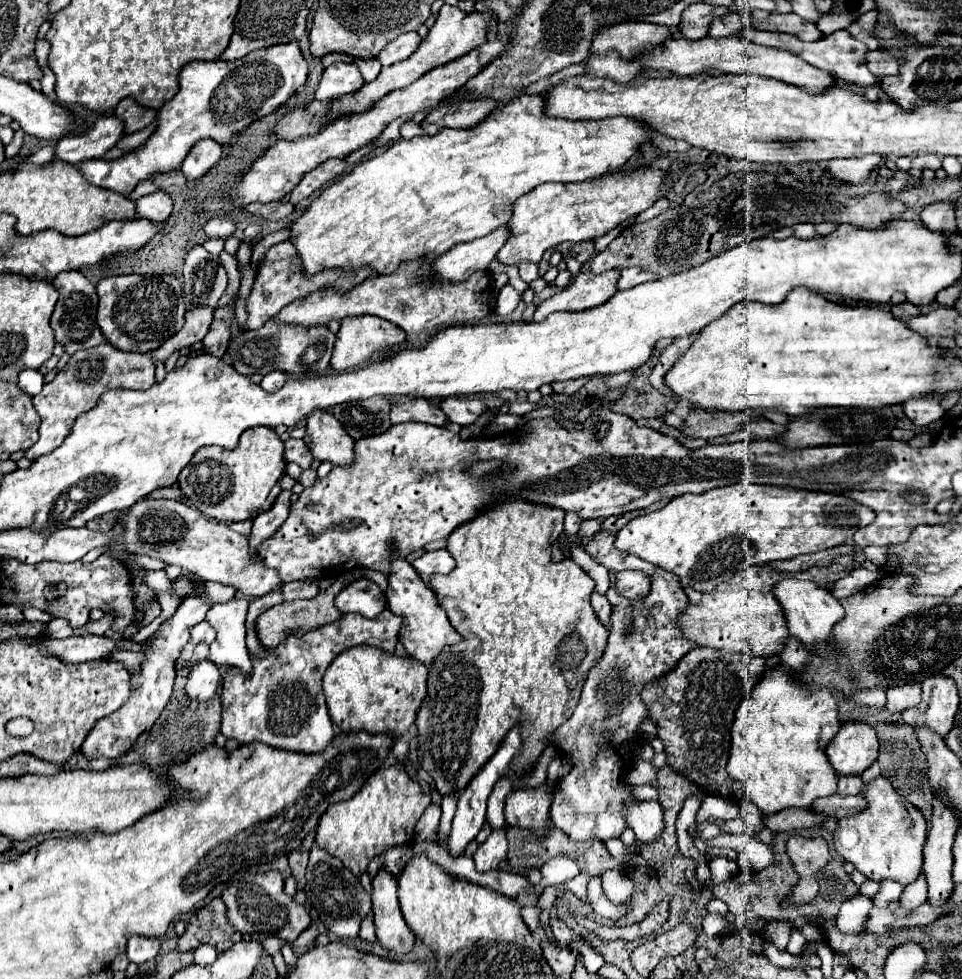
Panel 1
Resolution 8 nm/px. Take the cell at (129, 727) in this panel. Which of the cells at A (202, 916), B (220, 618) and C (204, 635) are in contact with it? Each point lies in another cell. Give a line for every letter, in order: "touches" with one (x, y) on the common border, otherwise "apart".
A: apart
B: touches (213, 603)
C: touches (192, 626)

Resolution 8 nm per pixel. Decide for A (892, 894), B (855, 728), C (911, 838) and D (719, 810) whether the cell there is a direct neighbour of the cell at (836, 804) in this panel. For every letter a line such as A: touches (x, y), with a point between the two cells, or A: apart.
A: apart
B: apart
C: touches (858, 812)
D: apart

